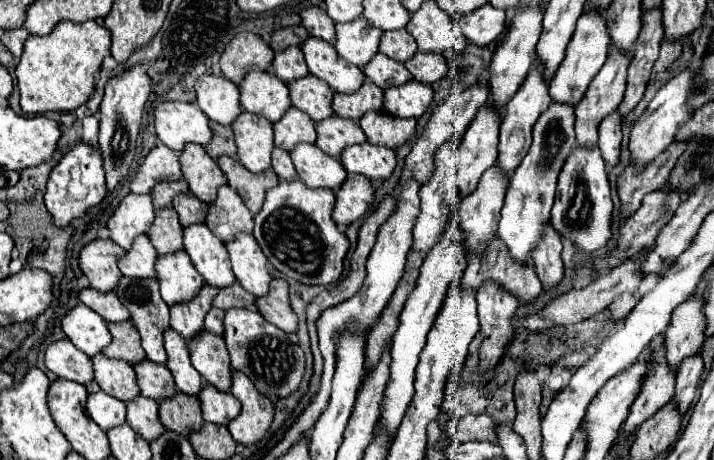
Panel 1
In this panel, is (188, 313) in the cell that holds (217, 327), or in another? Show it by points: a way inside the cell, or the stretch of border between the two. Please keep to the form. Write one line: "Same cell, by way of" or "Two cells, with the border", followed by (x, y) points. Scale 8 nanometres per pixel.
Two cells, with the border (205, 329), (205, 317), (212, 306)

